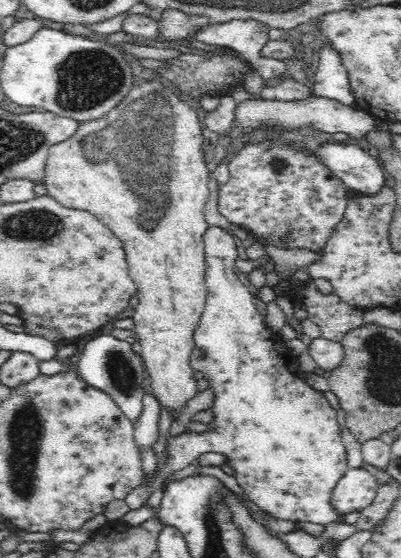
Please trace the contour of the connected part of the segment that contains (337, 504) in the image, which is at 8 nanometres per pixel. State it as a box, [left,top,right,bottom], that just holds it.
[330,468,377,512]

